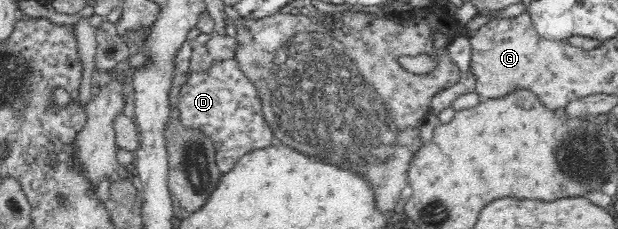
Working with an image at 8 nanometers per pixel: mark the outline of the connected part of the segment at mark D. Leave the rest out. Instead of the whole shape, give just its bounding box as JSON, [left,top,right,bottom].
[177,57,273,174]

